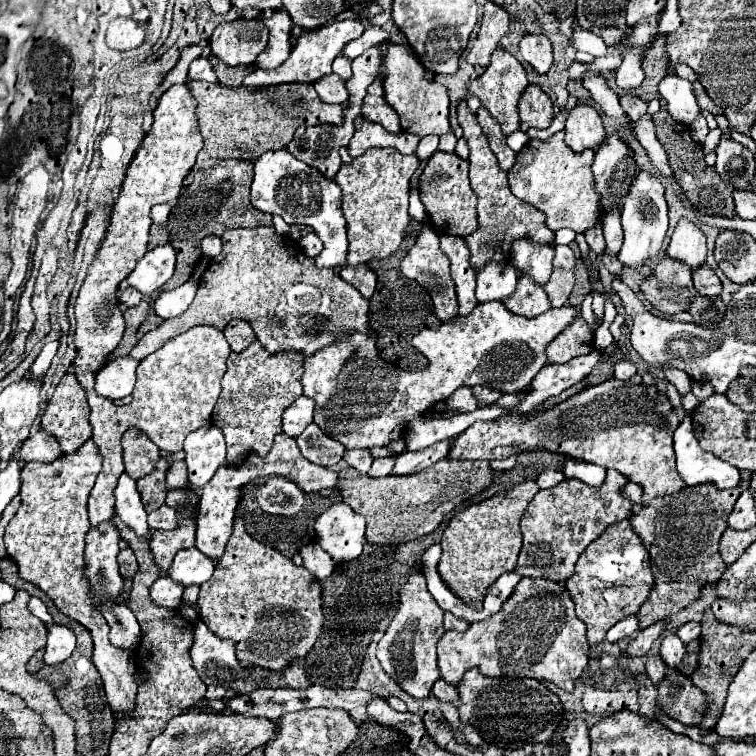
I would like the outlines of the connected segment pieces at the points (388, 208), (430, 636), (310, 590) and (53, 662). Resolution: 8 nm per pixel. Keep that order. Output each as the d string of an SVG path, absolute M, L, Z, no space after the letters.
M370 148L364 156L356 158L350 166L342 166L336 174L336 182L342 188L342 210L348 222L348 256L352 266L370 262L372 258L388 258L402 242L408 226L408 184L416 168L418 156L404 156L394 148Z
M416 572L404 584L398 612L378 642L378 660L382 668L414 698L428 698L434 682L440 678L436 664L436 642L444 634L442 616L444 610L436 606L436 600L426 590L426 578L422 572Z
M242 518L234 520L232 536L226 544L226 550L212 578L200 586L198 606L200 606L200 620L218 638L234 640L238 660L268 670L284 670L284 666L288 666L294 658L306 656L312 650L324 622L320 582L304 566L296 566L290 558L282 556L276 548L270 548L254 540L246 532Z
M44 624L48 630L48 646L44 652L44 664L46 666L58 666L68 656L72 656L76 646L76 636L70 628L58 626L58 624Z

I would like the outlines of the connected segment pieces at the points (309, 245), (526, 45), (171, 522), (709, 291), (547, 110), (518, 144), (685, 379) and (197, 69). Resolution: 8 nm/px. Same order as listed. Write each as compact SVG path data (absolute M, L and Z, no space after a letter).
M308 232L302 240L300 240L300 246L304 248L304 252L308 256L318 256L322 252L322 242L320 238L314 234L314 232Z
M526 34L520 40L520 54L538 74L546 74L552 66L552 44L548 36Z
M166 504L148 514L148 526L152 530L162 530L162 528L164 530L172 530L176 524L178 524L176 522L176 510L168 508Z
M708 264L696 268L692 274L692 280L694 280L694 288L702 296L718 296L722 292L722 284Z
M530 84L524 94L520 96L518 102L518 112L520 112L520 122L522 128L548 128L554 112L552 112L552 102L548 94L544 94L536 84Z
M516 130L516 132L512 132L512 136L508 136L506 140L508 140L508 146L510 146L514 152L520 152L522 146L524 146L524 142L530 140L530 136L528 136L524 130Z
M662 366L662 370L664 370L664 376L666 376L666 380L668 382L672 382L676 388L678 388L678 392L684 396L686 392L690 392L690 388L692 388L692 378L688 376L688 374L684 374L682 370L674 370L672 366Z
M196 58L192 64L190 64L190 72L188 72L190 80L206 80L206 82L216 82L216 74L214 74L214 68L212 64L208 62L208 58Z

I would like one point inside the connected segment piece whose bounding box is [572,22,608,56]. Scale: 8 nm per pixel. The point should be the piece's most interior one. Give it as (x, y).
(584, 41)

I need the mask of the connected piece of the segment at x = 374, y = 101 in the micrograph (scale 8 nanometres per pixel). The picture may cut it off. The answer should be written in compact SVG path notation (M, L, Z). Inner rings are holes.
M382 74L374 80L374 84L368 88L368 94L364 98L362 116L370 122L376 122L384 126L388 132L400 132L400 120L396 112L392 112L392 106L382 98Z

